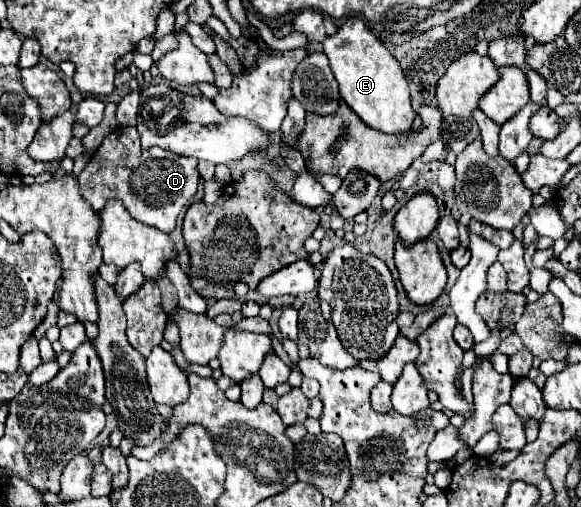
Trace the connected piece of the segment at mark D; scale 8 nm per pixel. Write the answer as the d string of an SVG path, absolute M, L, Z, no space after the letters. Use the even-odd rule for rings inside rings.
M127 126L116 129L102 141L96 155L78 175L78 181L82 197L92 205L94 211L100 211L108 199L120 199L134 219L164 233L172 233L180 211L198 193L200 175L198 159L180 157L160 147L152 147L142 153L136 127Z

